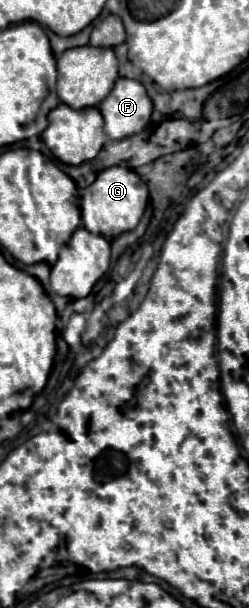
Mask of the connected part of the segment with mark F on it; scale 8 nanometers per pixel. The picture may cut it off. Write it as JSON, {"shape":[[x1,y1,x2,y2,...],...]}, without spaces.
{"shape":[[119,78,111,94,99,104,99,110,105,120,105,136,109,140,123,140,147,126,153,104,141,82]]}

